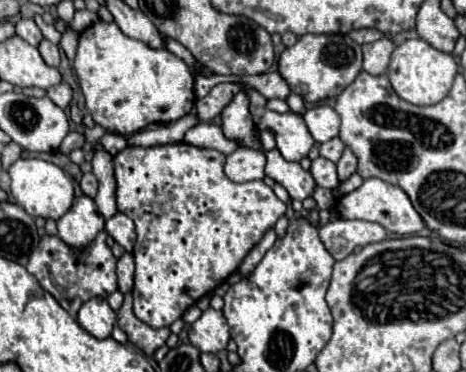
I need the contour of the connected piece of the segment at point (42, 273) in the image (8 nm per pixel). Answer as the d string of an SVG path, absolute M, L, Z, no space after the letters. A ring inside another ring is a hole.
M99 232L97 238L85 246L85 248L73 248L69 244L65 244L59 236L43 236L37 244L37 248L33 250L33 254L29 256L29 264L27 264L27 272L33 274L39 282L39 286L49 292L59 304L61 308L65 308L73 318L77 316L79 308L95 298L107 298L111 292L117 290L117 274L115 274L115 264L117 258L111 254L109 246L105 244L107 234Z

